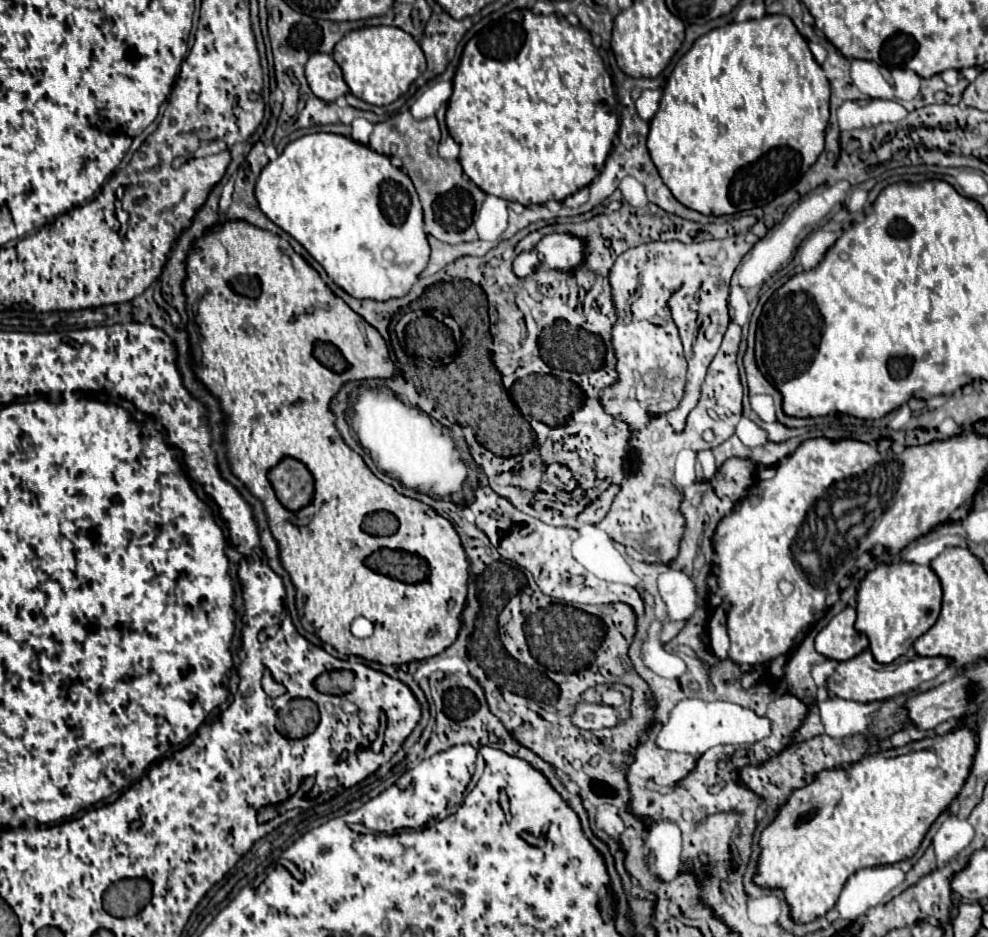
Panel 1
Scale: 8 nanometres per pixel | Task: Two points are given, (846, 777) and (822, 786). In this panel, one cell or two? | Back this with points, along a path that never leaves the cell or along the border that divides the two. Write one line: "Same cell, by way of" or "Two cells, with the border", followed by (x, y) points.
Same cell, by way of (831, 776)

